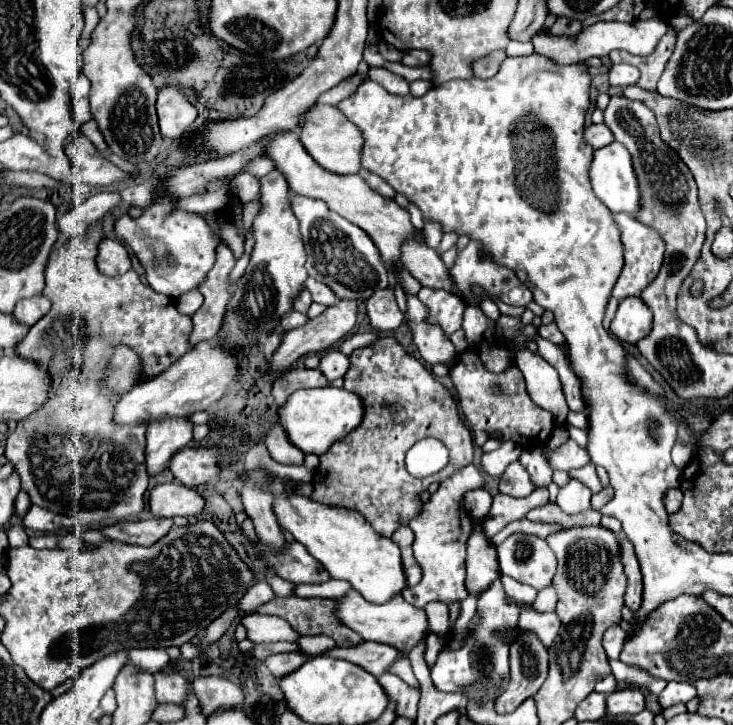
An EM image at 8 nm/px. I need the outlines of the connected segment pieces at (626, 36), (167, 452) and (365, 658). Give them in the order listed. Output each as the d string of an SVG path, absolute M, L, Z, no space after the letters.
M657 15L653 19L640 20L633 23L623 22L605 22L599 21L591 27L585 27L577 39L565 39L565 37L551 37L549 33L541 31L539 35L535 35L535 53L551 59L553 63L559 65L571 65L571 63L579 63L585 61L589 57L605 57L615 49L628 49L627 51L633 55L645 56L652 53L655 45L659 43L659 39L667 33L667 23Z
M165 417L151 421L147 427L147 471L157 475L165 469L175 451L185 447L193 437L191 417Z
M361 641L355 647L335 647L335 649L327 651L325 655L335 657L335 659L345 659L345 661L351 661L355 665L361 665L365 671L371 671L375 677L379 677L379 673L385 673L389 669L389 665L401 653L395 653L395 649L391 645Z

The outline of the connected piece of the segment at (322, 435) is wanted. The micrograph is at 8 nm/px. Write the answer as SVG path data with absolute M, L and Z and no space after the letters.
M321 387L321 389L299 389L289 401L279 409L279 421L287 429L291 443L299 447L303 453L323 455L333 443L341 441L347 433L357 429L363 421L363 401L359 395L339 389L339 387Z

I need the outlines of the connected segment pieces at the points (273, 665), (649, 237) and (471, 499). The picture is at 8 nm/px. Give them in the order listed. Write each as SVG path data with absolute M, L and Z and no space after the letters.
M279 653L279 655L267 657L265 665L277 679L283 679L285 675L297 671L305 661L307 657L303 653Z
M617 213L613 215L615 223L621 229L621 241L625 247L625 265L623 271L613 287L613 297L617 299L625 299L625 297L639 297L641 291L657 277L661 265L663 265L663 253L665 253L665 243L659 237L659 233L655 233L655 229L643 225L641 221L637 221L633 215L627 213Z
M475 489L475 491L465 495L467 511L471 513L471 517L479 517L479 519L483 519L489 513L491 501L493 501L493 497L485 489Z

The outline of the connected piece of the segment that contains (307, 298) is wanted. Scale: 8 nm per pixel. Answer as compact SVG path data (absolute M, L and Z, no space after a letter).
M303 287L301 293L293 299L293 309L299 311L299 313L305 313L309 309L309 305L311 305L311 293Z

